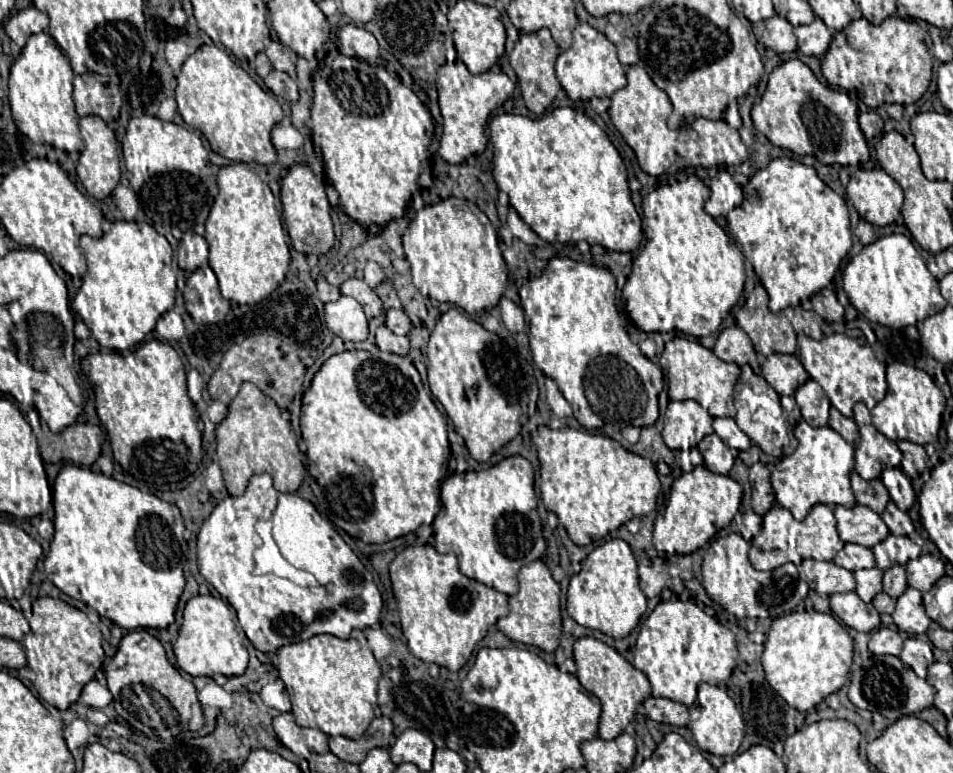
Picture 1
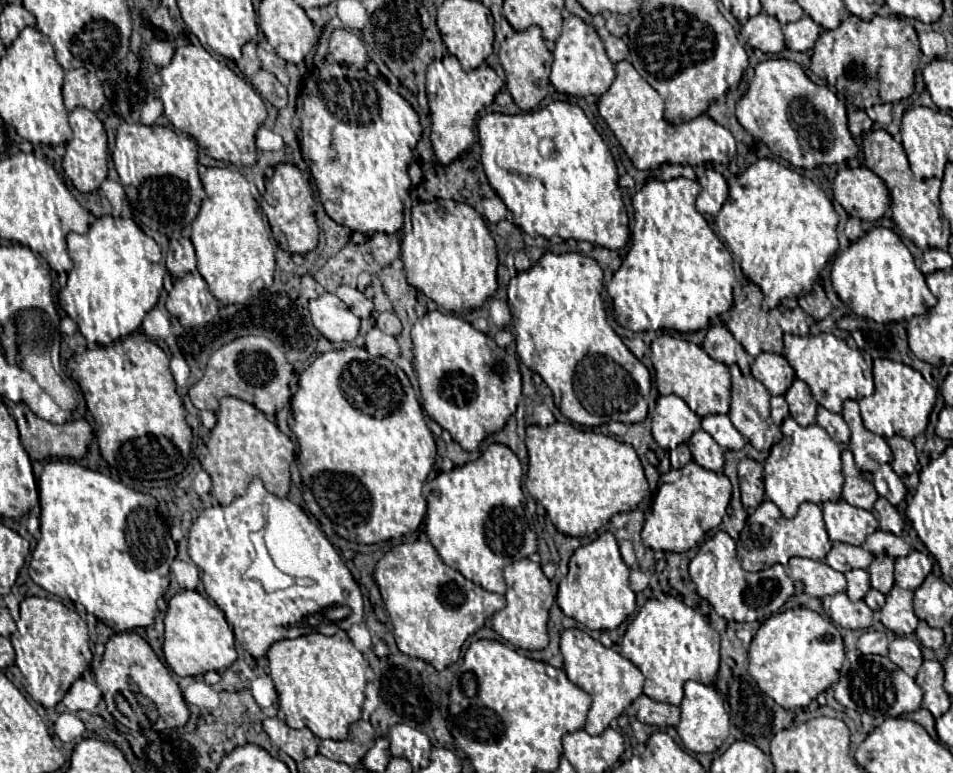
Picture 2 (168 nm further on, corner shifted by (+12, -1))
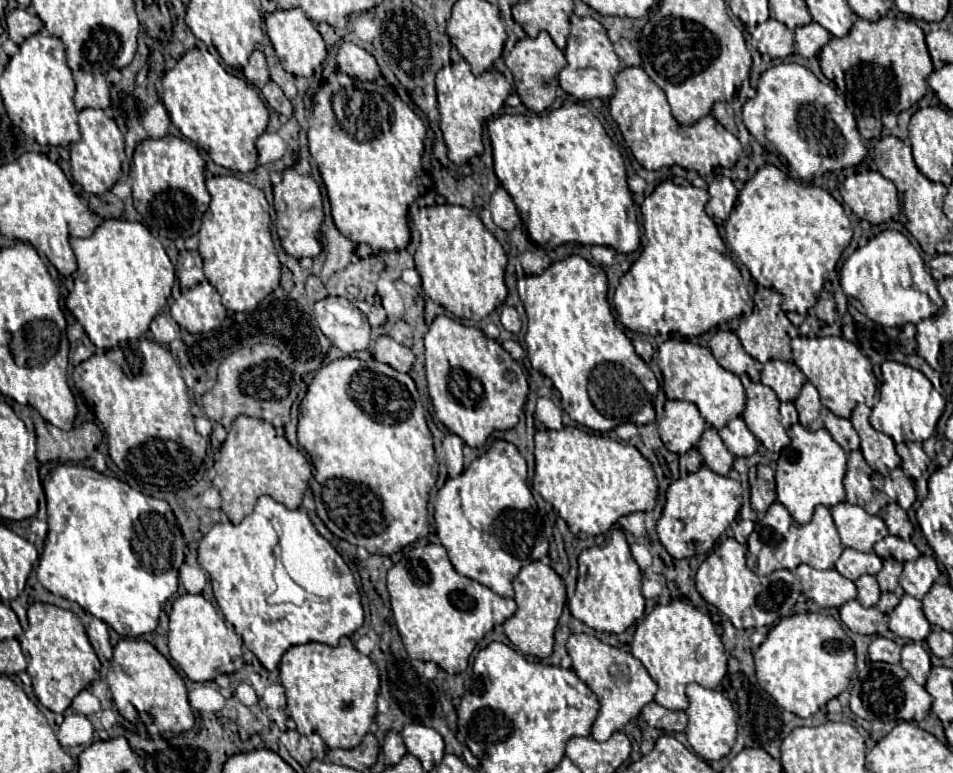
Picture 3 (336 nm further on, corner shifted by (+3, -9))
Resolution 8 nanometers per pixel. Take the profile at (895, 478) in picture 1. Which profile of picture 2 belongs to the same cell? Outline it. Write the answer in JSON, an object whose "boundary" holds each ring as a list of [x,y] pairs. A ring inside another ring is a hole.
{"boundary":[[[889,463],[881,465],[873,473],[873,485],[880,497],[884,497],[891,503],[891,505],[897,505],[903,501],[907,489],[903,485],[903,481],[897,477],[897,473],[891,469]]]}

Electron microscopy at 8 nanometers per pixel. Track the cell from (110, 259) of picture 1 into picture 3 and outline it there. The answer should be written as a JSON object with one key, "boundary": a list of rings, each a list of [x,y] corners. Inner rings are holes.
{"boundary":[[[106,219],[96,227],[90,237],[74,237],[70,239],[70,245],[78,261],[78,271],[74,279],[74,291],[66,299],[66,307],[84,327],[90,341],[98,349],[112,349],[122,341],[140,339],[148,331],[150,321],[166,307],[170,289],[174,285],[174,265],[170,263],[162,243],[152,237],[152,233],[142,223]]]}

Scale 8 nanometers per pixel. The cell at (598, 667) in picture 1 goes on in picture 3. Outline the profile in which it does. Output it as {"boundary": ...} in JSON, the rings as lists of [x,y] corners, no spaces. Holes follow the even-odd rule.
{"boundary":[[[586,633],[570,635],[566,649],[574,661],[576,675],[598,695],[598,701],[600,701],[600,711],[592,725],[592,737],[596,741],[610,739],[614,731],[624,729],[628,721],[636,719],[646,703],[654,701],[656,683],[648,675],[646,667],[636,657],[632,657],[632,653],[622,651],[618,647],[610,647],[602,643],[598,637],[586,635]]]}

